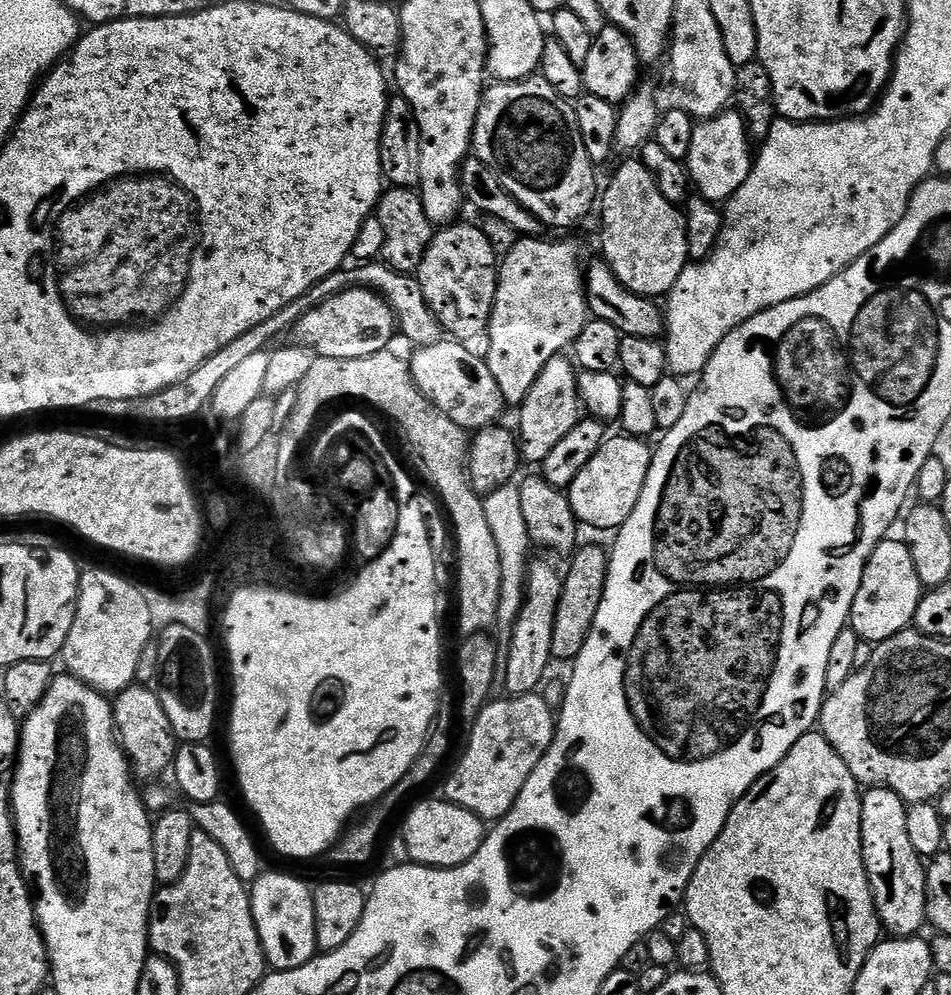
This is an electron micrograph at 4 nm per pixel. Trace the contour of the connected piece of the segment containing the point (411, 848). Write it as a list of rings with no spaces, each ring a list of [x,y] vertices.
[[[439,799],[413,806],[412,813],[404,820],[404,848],[408,851],[407,859],[413,864],[426,864],[430,868],[457,868],[467,862],[482,846],[486,824],[470,810],[459,808],[457,804],[449,804],[447,799]]]

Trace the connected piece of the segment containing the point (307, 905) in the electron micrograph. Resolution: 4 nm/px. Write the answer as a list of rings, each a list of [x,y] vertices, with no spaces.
[[[265,871],[250,885],[252,913],[258,926],[258,938],[262,942],[264,959],[269,969],[277,972],[289,972],[306,966],[318,955],[316,946],[316,919],[314,918],[313,889],[307,888],[296,876],[287,876],[284,872]]]

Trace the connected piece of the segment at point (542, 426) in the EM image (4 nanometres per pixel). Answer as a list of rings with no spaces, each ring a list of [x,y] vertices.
[[[567,355],[556,356],[546,362],[546,370],[534,382],[530,394],[524,403],[519,405],[520,432],[518,431],[519,454],[525,461],[536,466],[543,465],[546,454],[574,430],[574,426],[582,419],[582,405],[578,388],[578,368]]]

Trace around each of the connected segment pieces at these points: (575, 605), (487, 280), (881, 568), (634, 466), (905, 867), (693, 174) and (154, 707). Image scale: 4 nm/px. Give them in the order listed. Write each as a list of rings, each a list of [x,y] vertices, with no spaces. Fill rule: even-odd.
[[[586,545],[584,547],[577,547],[576,551],[571,553],[570,560],[572,565],[569,566],[568,572],[566,568],[566,575],[564,576],[564,593],[558,604],[558,610],[554,616],[554,642],[552,643],[552,658],[553,661],[568,660],[567,662],[575,661],[578,654],[582,654],[582,646],[586,646],[586,638],[590,638],[590,630],[594,626],[594,618],[598,618],[598,606],[602,606],[602,594],[606,590],[606,582],[608,581],[608,558],[610,552],[607,547],[600,547],[598,545]]]
[[[457,222],[441,227],[435,233],[426,250],[426,258],[422,258],[422,266],[414,274],[422,286],[422,298],[430,306],[441,329],[451,339],[461,342],[473,342],[488,331],[490,314],[494,310],[494,294],[496,293],[496,278],[498,275],[498,257],[494,246],[490,246],[490,238],[486,238],[483,227]]]
[[[885,538],[870,554],[866,562],[866,570],[862,574],[862,582],[858,586],[858,594],[854,594],[854,606],[850,617],[850,627],[860,635],[861,641],[877,645],[883,640],[894,638],[894,634],[905,631],[912,624],[914,614],[918,610],[918,602],[922,595],[922,585],[918,578],[918,570],[914,570],[914,558],[910,558],[910,550],[903,539]]]
[[[625,434],[609,435],[605,439],[598,454],[594,454],[594,458],[590,458],[586,466],[582,466],[578,478],[574,478],[574,482],[566,490],[579,523],[618,530],[626,522],[626,518],[630,518],[634,506],[638,506],[646,474],[652,465],[654,448],[648,443],[647,439]]]
[[[869,787],[862,795],[862,852],[876,915],[883,929],[898,938],[913,936],[927,923],[926,866],[909,839],[907,803],[889,788]],[[890,931],[890,932],[888,932]]]
[[[725,110],[697,123],[686,167],[691,183],[699,195],[713,202],[727,202],[736,193],[738,186],[746,182],[746,178],[752,173],[753,163],[754,144],[739,112]]]
[[[139,682],[133,683],[132,687],[115,693],[112,717],[116,719],[116,735],[120,738],[124,754],[128,757],[133,773],[141,781],[155,781],[163,777],[160,775],[167,768],[169,771],[173,767],[178,741],[170,726],[170,718],[166,718],[166,710],[162,710],[159,691]]]

